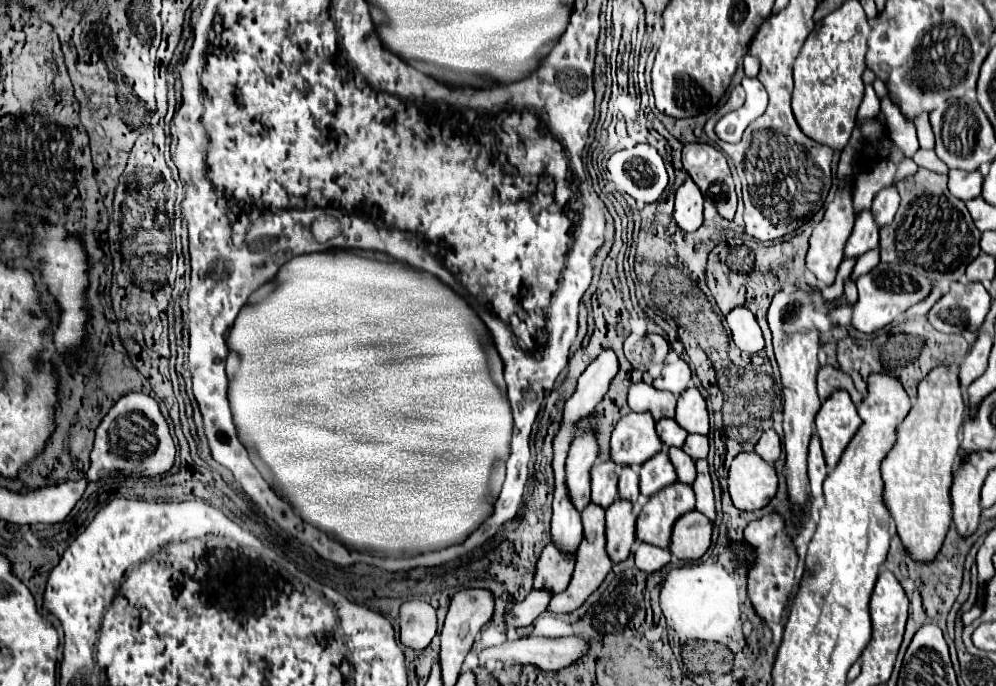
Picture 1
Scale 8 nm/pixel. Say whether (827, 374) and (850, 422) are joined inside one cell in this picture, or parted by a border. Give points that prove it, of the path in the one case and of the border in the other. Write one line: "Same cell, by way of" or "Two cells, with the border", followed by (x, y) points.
Two cells, with the border (822, 402), (825, 402), (835, 391), (844, 389), (845, 391), (849, 392), (849, 395), (851, 396), (851, 399), (853, 400), (853, 403), (856, 406)

